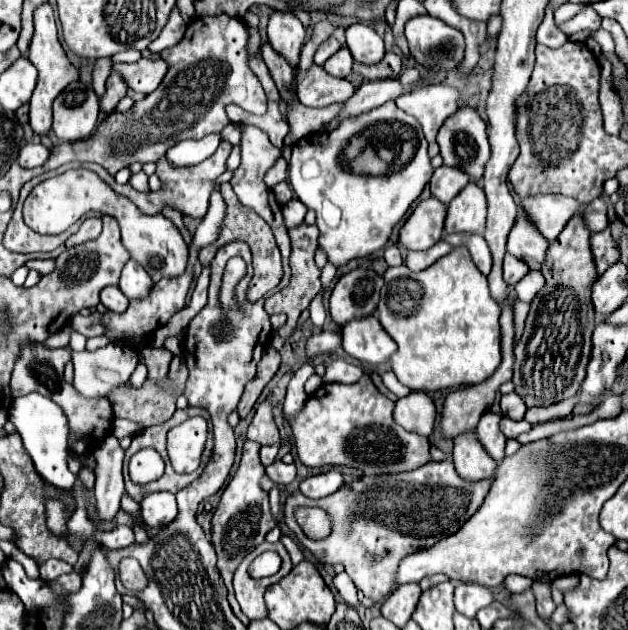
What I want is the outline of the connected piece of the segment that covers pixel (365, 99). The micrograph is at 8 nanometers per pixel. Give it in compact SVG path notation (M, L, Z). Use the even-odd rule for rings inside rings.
M398 79L362 83L362 85L356 89L356 95L352 95L352 97L346 101L346 105L344 105L344 109L342 109L342 113L340 113L338 117L342 117L342 115L352 115L352 113L354 113L354 115L366 113L366 111L370 111L370 109L374 109L374 107L384 105L386 101L398 99L402 93L406 93L406 89L402 87L402 83L400 83Z

